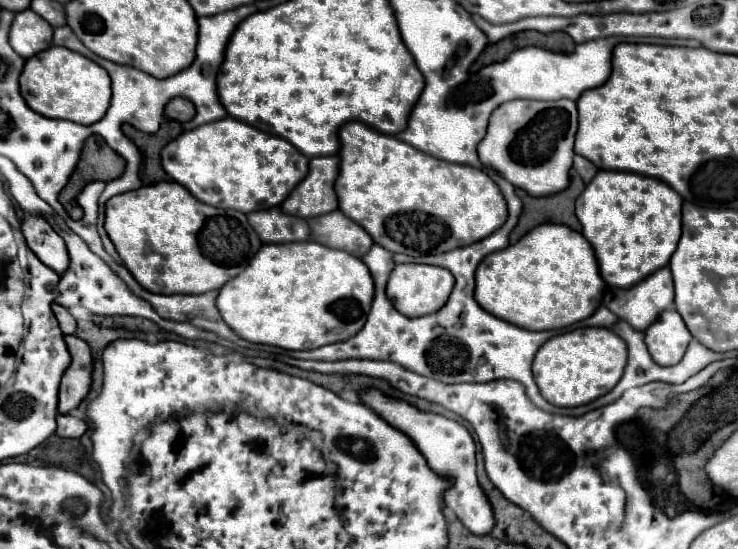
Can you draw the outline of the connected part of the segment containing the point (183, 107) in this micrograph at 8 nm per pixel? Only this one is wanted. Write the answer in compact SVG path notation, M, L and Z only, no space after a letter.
M176 97L168 103L166 107L166 115L170 119L176 119L176 121L190 121L194 115L196 115L196 109L194 109L194 103L184 99L184 97Z

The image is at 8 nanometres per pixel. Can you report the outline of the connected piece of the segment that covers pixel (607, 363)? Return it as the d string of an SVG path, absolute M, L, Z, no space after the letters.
M584 327L548 339L534 357L534 379L542 397L556 407L586 405L608 393L626 367L626 343L610 329Z

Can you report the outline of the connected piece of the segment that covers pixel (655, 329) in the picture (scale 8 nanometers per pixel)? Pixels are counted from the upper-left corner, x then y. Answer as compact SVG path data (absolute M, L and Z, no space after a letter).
M666 309L646 329L646 347L658 365L676 365L684 357L690 339L690 331L674 309Z

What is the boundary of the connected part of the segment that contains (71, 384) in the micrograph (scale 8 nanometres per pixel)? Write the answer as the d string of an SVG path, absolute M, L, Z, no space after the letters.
M74 335L64 337L64 341L68 345L72 361L60 381L60 395L58 395L58 411L60 413L68 413L70 409L80 405L80 401L88 393L90 371L92 371L92 357L90 357L88 345Z

